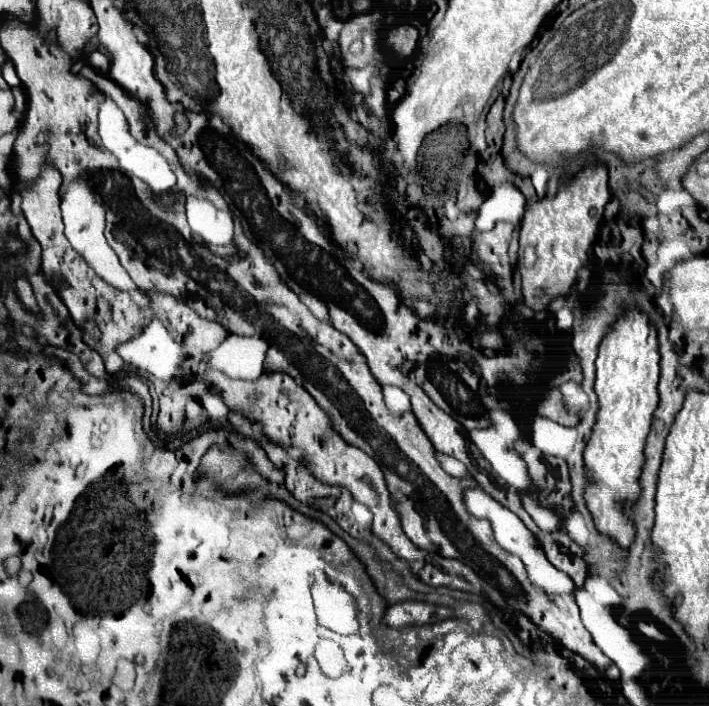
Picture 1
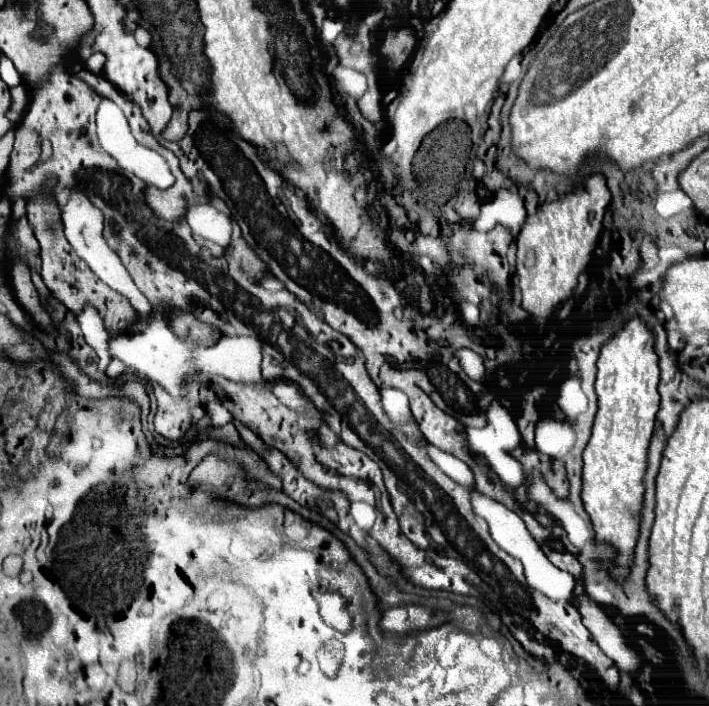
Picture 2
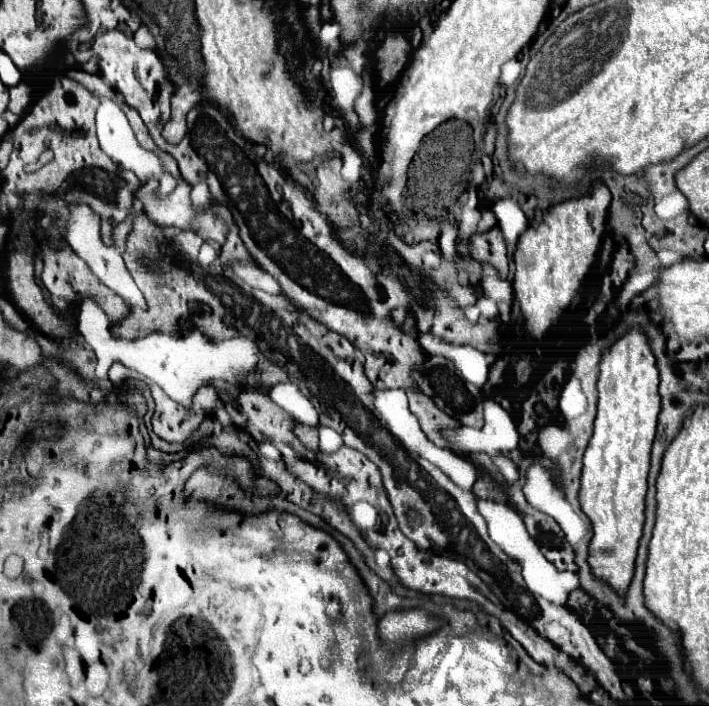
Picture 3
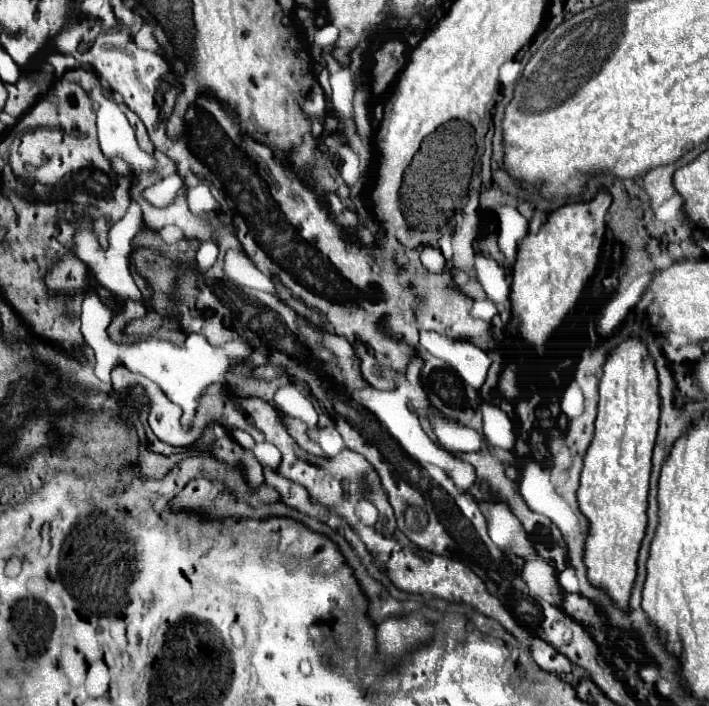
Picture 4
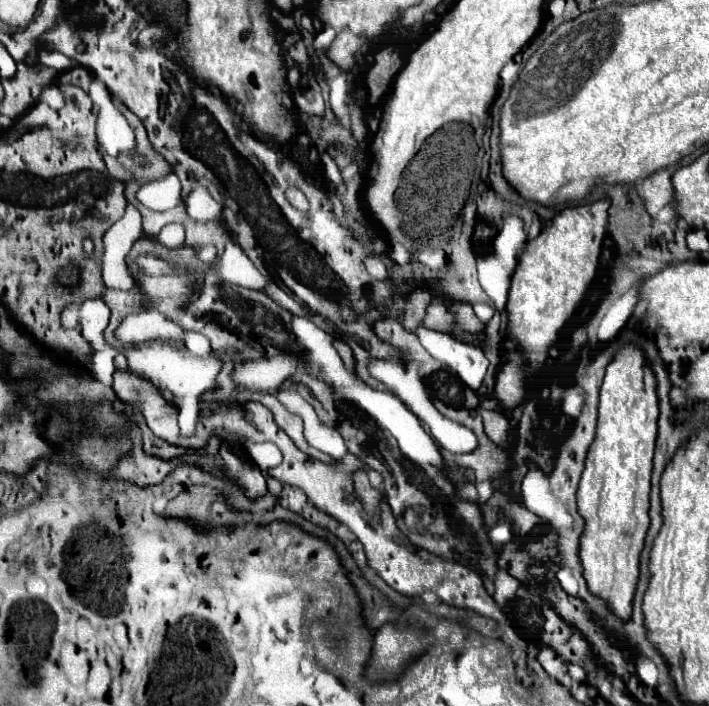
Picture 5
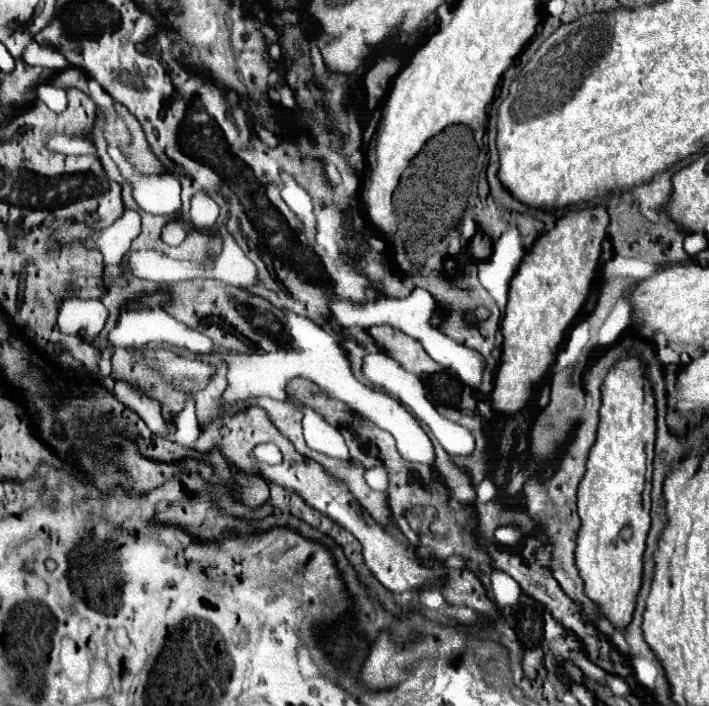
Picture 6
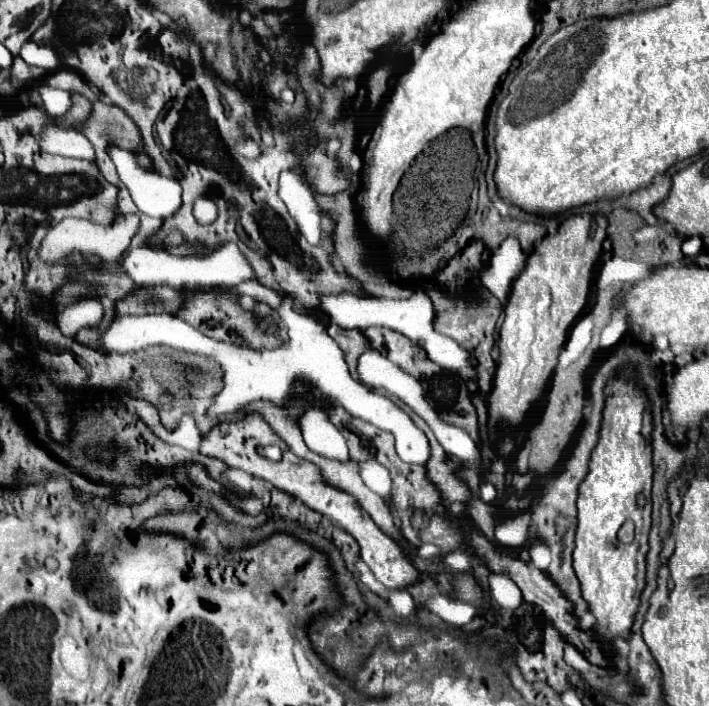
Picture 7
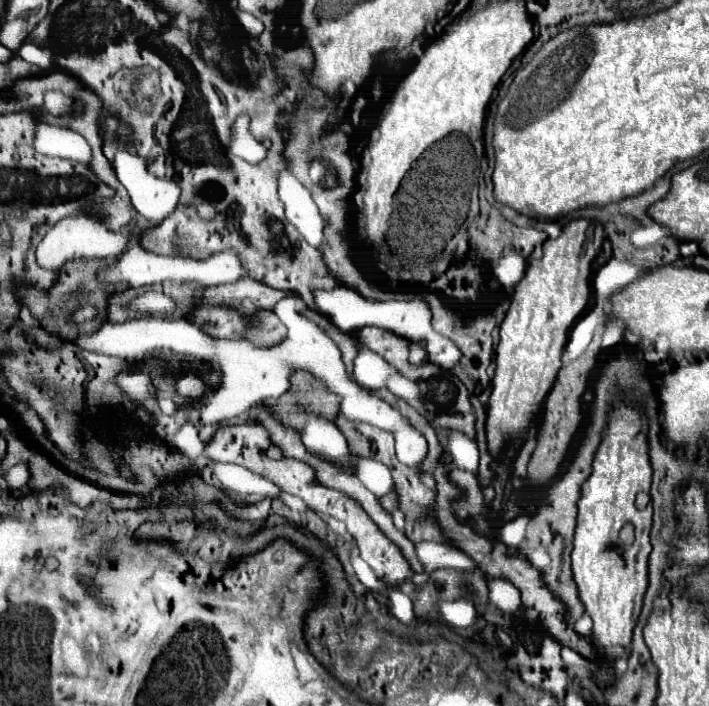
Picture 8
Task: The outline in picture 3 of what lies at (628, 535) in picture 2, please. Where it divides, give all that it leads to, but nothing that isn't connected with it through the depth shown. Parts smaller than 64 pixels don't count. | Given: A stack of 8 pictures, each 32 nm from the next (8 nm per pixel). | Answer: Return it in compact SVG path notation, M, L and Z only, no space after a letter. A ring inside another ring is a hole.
M630 328L626 336L604 352L598 396L598 416L594 420L594 436L584 452L578 498L594 532L588 544L592 576L606 582L620 598L624 598L634 578L634 562L646 518L650 450L660 414L656 360L646 336L638 328Z

